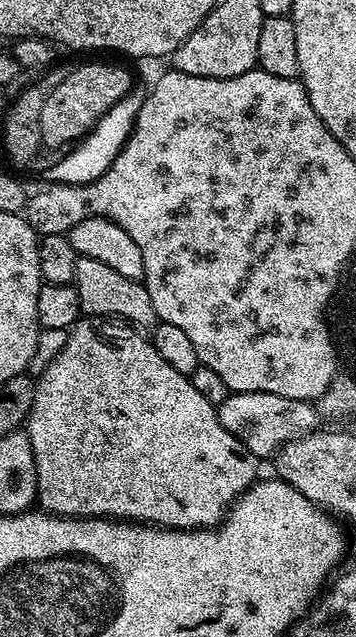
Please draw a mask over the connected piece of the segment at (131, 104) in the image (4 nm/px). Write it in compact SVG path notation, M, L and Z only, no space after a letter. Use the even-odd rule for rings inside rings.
M133 84L128 94L116 103L94 126L93 130L83 136L62 159L50 166L44 173L45 182L84 184L100 177L111 167L112 161L119 155L127 137L134 127L140 107L146 100L147 86Z

